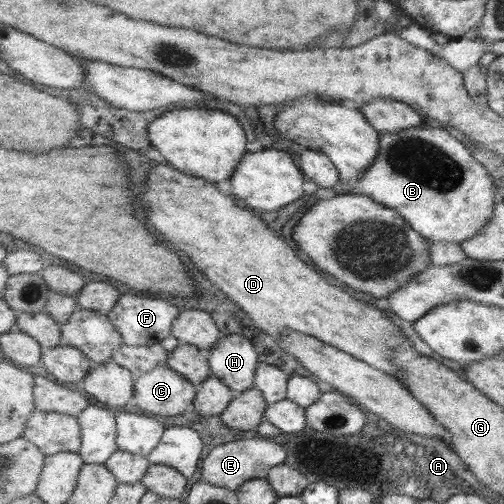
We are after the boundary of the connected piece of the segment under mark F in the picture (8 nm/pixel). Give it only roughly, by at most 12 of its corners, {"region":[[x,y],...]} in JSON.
{"region":[[122,294],[108,315],[125,344],[172,335],[181,308],[168,298]]}

